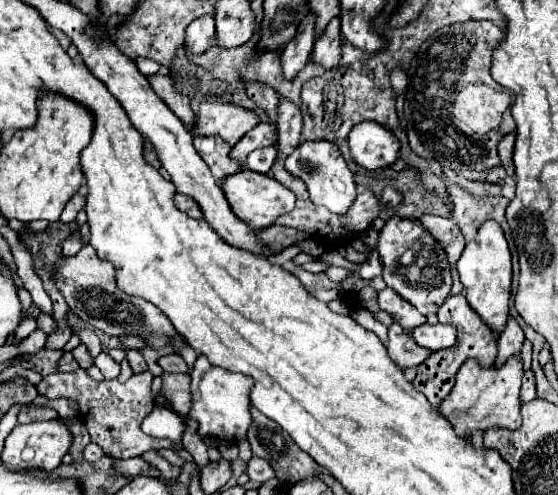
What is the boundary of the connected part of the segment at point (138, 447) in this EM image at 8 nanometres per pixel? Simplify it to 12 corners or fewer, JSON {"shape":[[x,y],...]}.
{"shape":[[151,372],[93,380],[51,374],[37,394],[73,398],[111,458],[177,450],[141,432],[155,408]]}

